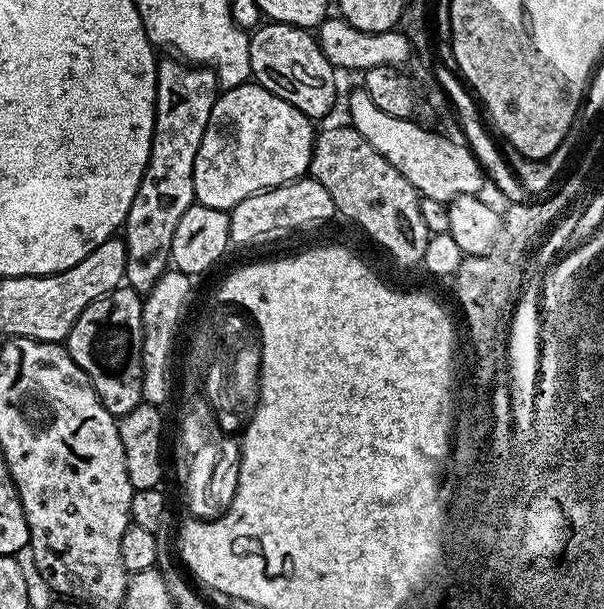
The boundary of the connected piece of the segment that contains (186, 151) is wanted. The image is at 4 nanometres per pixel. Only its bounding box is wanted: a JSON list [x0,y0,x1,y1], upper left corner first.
[121,56,221,292]

